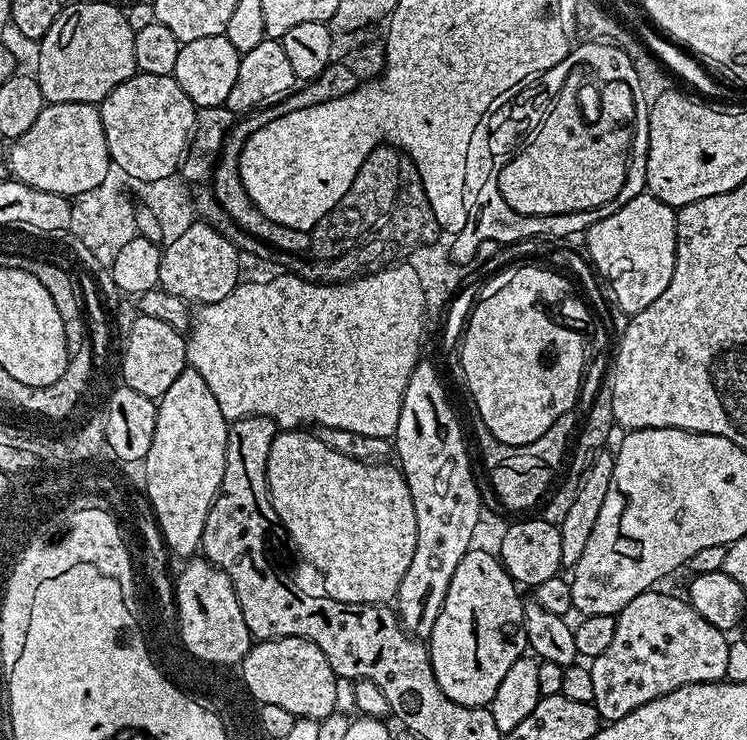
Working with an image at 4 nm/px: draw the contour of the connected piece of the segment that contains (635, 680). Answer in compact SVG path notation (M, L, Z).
M649 590L638 594L616 616L614 639L610 646L602 650L591 661L590 667L594 678L594 698L601 721L611 722L626 718L638 706L646 706L646 702L654 702L654 698L662 698L674 690L687 684L716 684L727 677L726 662L729 661L729 637L721 629L715 628L698 610L694 610L687 599L671 596L668 592Z

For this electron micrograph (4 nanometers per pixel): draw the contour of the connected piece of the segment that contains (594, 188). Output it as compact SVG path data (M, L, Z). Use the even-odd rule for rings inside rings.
M572 70L565 79L549 112L540 123L540 129L534 135L536 144L528 148L520 160L506 161L499 165L502 175L497 178L502 190L503 201L517 214L526 215L530 220L553 219L560 220L566 216L581 216L594 214L597 220L614 214L612 206L624 196L626 191L634 188L638 180L638 171L632 166L631 153L634 137L639 129L639 113L637 98L630 86L625 82L610 81L603 85L600 92L600 104L604 113L593 124L587 124L580 113L580 76L579 71Z

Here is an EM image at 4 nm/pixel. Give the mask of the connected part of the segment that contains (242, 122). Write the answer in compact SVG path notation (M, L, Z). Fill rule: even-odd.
M267 107L257 108L243 118L237 119L226 138L224 149L220 152L220 161L216 163L216 171L212 173L210 191L222 206L222 210L226 210L226 214L230 214L230 218L234 218L234 222L238 222L242 230L246 230L246 234L254 234L254 238L266 242L280 254L292 248L297 248L301 252L306 246L308 233L290 226L275 224L270 218L266 218L266 214L262 214L254 206L250 194L246 194L246 186L242 186L240 155L244 149L244 143L248 141L250 134L254 134L254 130L262 130L262 126L266 126L268 119L270 119L270 112Z

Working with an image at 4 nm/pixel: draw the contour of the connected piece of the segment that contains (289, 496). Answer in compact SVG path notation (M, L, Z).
M308 430L277 431L274 442L270 446L268 459L268 497L276 511L276 519L280 521L283 531L296 543L296 548L324 575L323 595L343 604L383 604L387 605L395 597L398 586L402 582L402 574L406 574L406 566L410 566L410 558L414 558L416 545L416 519L414 518L414 502L399 467L388 465L388 462L369 462L346 458L346 454L338 454L338 450L330 450L326 442L319 440Z

